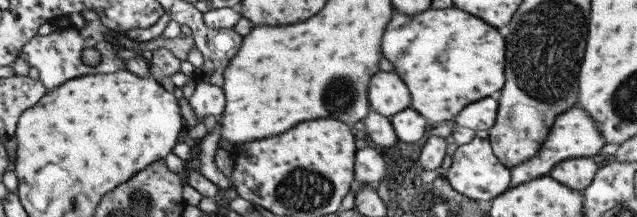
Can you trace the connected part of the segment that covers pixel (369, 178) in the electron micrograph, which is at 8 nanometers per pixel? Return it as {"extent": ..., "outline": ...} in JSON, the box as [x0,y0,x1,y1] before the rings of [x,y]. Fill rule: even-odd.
{"extent":[353,146,385,186],"outline":[[[374,146],[356,150],[353,156],[353,180],[358,184],[376,186],[385,176],[382,152]]]}

